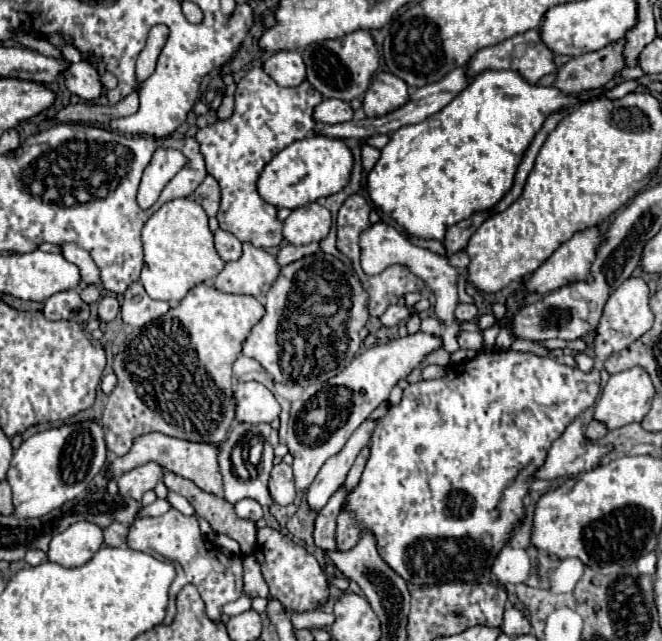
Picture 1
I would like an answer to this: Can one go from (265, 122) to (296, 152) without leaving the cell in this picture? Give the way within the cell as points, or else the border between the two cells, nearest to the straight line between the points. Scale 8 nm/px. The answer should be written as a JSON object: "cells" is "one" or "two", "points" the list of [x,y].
{"cells":"two","points":[[259,192],[257,183],[265,165],[277,153],[291,145],[291,143],[314,134]]}

